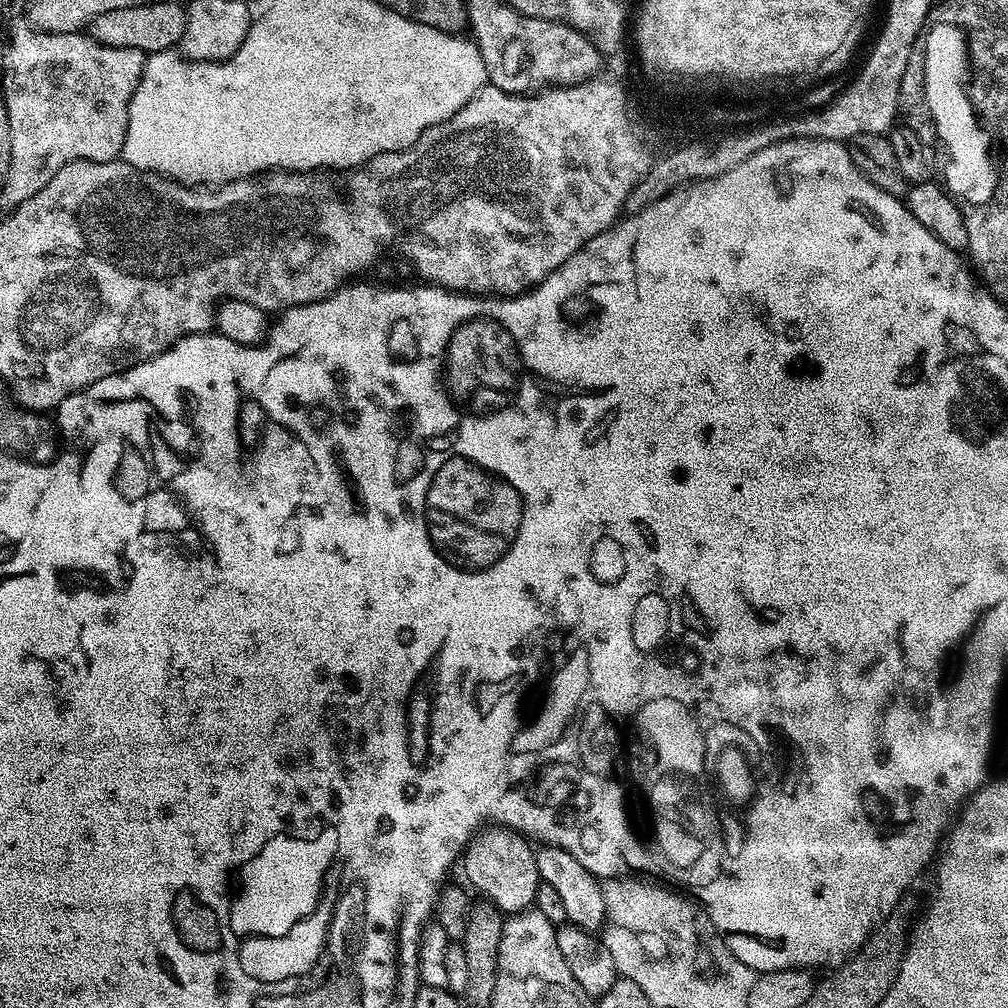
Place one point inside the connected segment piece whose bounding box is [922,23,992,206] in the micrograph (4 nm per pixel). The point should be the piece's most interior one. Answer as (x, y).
(967, 174)

